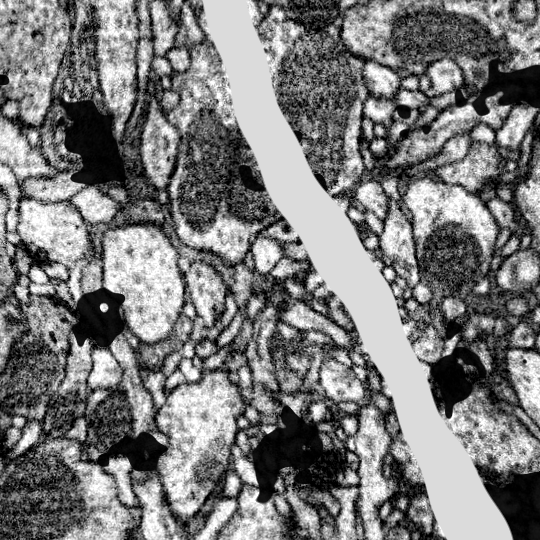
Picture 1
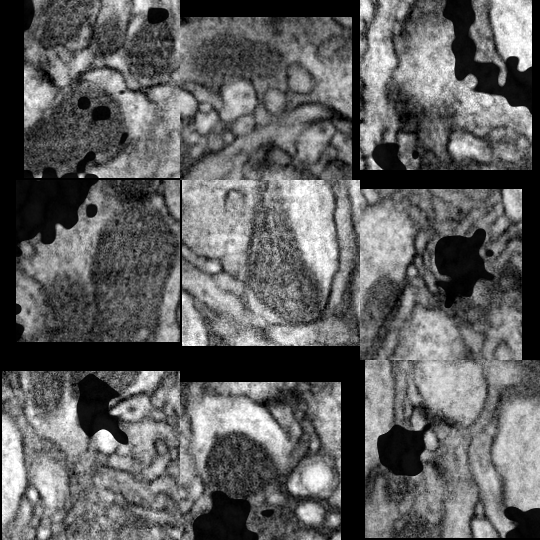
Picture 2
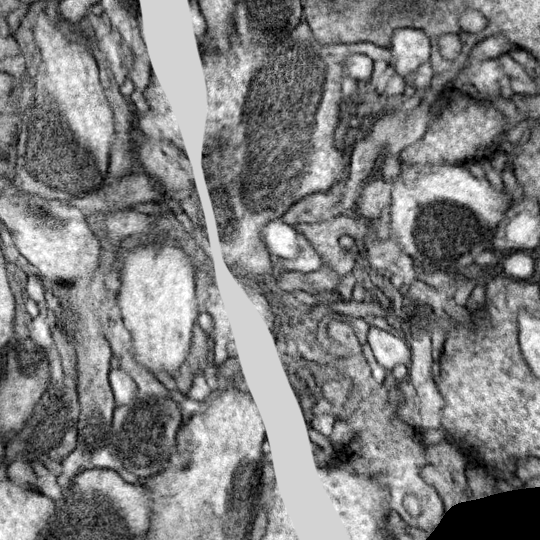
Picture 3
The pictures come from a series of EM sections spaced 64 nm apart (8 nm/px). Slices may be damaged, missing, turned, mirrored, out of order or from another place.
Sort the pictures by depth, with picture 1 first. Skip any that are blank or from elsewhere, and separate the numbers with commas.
1, 2, 3

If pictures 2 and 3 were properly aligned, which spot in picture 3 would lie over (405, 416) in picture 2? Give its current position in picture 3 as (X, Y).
(22, 287)

